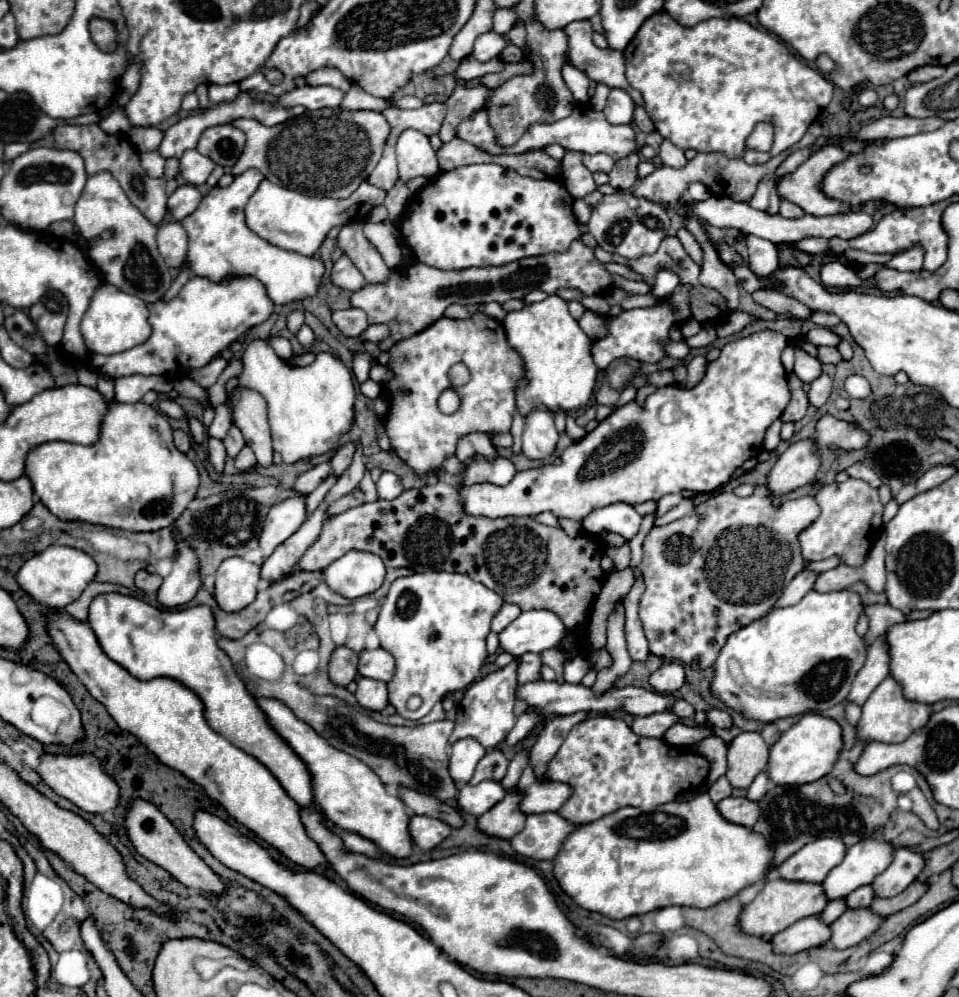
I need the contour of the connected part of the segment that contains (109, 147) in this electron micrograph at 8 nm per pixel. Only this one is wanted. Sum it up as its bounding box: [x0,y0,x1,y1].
[53,125,167,225]

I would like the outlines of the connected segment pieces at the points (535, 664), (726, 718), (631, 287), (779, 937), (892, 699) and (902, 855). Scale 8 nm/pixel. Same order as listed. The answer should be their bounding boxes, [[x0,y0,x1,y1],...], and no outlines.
[[517,653,541,683],[707,709,733,729],[613,275,651,295],[771,915,831,953],[857,675,931,743],[871,847,925,897]]

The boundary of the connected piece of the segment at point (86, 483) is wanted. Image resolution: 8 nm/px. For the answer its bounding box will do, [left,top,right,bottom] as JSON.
[25,403,199,531]

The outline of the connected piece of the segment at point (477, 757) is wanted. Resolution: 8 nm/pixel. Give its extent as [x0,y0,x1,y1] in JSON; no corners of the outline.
[449,737,487,785]

